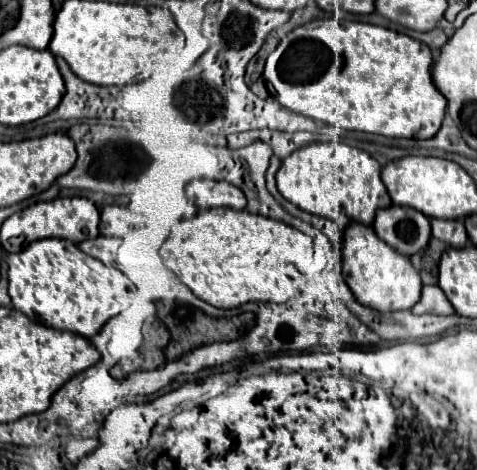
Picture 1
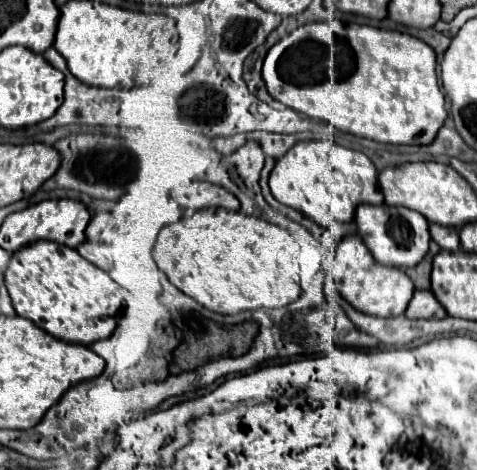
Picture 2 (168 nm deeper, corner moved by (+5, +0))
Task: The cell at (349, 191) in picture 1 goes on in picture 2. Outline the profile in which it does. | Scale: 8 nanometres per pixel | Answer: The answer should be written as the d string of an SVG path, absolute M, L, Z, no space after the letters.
M300 141L270 173L270 191L278 201L298 209L302 215L324 225L337 239L343 237L343 223L352 223L356 207L362 203L384 203L378 189L376 167L372 161L354 149L346 149L334 141Z

